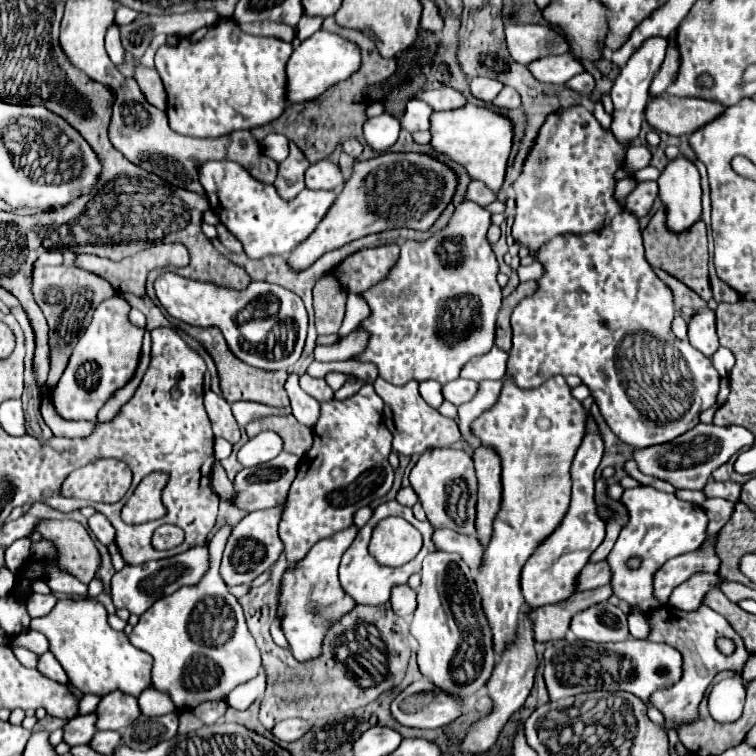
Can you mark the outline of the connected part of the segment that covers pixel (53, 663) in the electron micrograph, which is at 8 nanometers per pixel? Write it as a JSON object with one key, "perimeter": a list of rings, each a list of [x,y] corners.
{"perimeter":[[[45,652],[45,654],[39,658],[37,670],[39,670],[41,674],[45,674],[45,676],[57,680],[57,682],[61,682],[61,684],[69,684],[69,678],[67,678],[63,666],[57,664],[57,658],[55,658],[51,652]]]}

